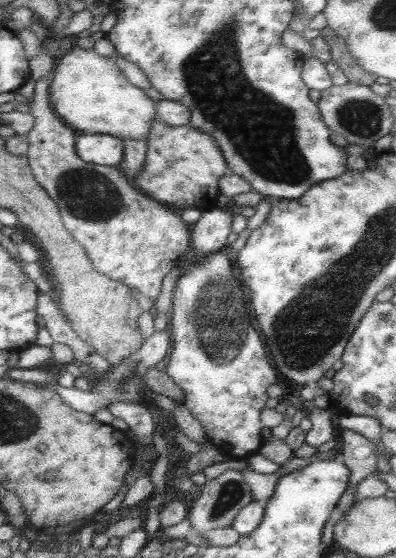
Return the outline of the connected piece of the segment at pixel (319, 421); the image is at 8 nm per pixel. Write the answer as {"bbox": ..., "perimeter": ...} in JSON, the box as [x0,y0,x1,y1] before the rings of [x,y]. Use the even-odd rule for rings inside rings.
{"bbox":[302,400,340,449],"perimeter":[[[302,400],[303,407],[307,406],[307,418],[311,422],[311,428],[305,433],[305,444],[317,449],[321,444],[325,444],[328,440],[332,440],[333,424],[331,418],[333,414],[340,414],[334,407],[327,409],[317,408],[312,401]]]}

